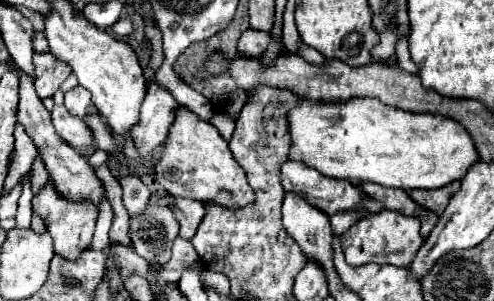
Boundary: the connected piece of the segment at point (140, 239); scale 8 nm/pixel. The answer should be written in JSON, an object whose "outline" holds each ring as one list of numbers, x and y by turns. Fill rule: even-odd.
{"outline":[[148,202,138,218,130,218,132,246,152,266,164,266,170,260,170,248,176,236,178,220,168,206]]}

